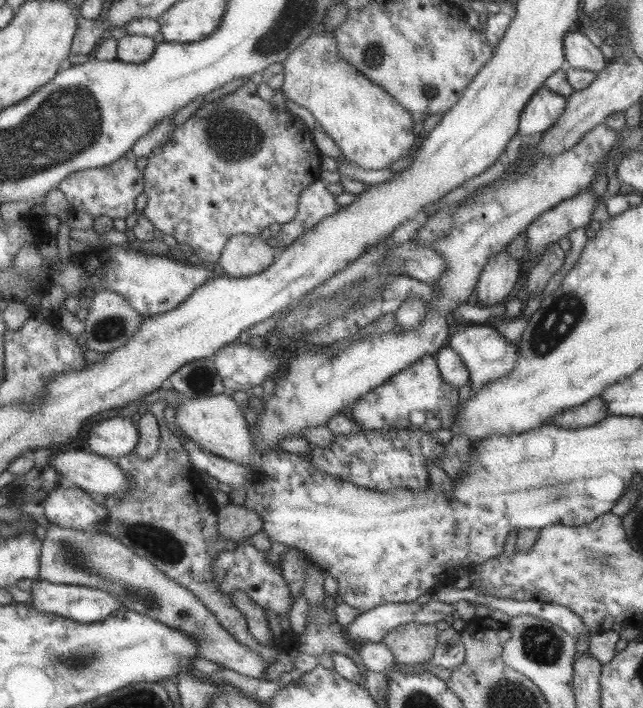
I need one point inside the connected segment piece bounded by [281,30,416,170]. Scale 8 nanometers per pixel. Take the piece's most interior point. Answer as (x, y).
(372, 129)

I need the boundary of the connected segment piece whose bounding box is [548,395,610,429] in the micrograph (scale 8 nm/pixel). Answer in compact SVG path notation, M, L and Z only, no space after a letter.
M600 395L586 400L578 406L571 406L563 413L555 414L548 422L550 425L559 426L560 428L578 428L589 427L600 422L603 418L610 415L605 406L605 402Z

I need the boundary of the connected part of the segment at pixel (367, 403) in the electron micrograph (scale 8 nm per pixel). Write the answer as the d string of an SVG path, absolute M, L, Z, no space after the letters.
M424 355L409 367L390 377L382 386L352 403L346 412L365 430L379 428L422 429L424 432L453 430L455 410L459 407L459 390L448 384L441 375L436 355Z

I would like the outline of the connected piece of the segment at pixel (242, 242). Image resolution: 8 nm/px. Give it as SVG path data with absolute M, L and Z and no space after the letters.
M237 234L231 236L217 263L230 277L258 274L274 263L275 248L260 235Z

